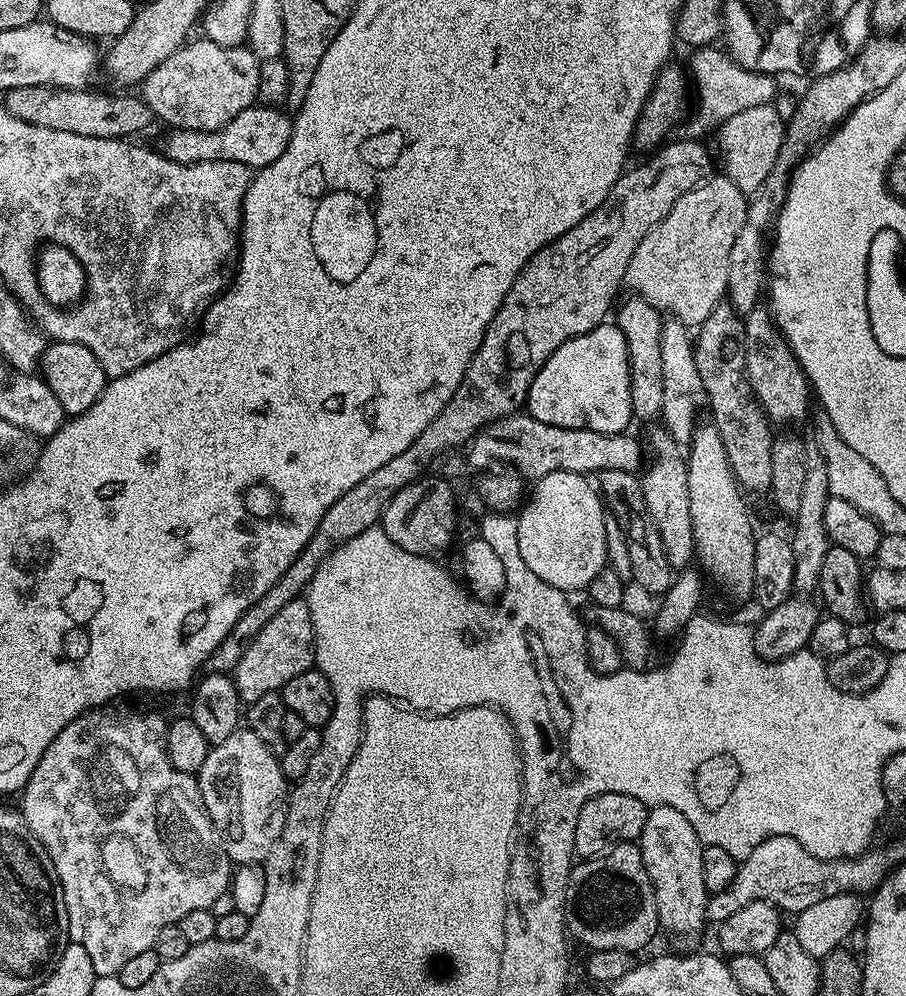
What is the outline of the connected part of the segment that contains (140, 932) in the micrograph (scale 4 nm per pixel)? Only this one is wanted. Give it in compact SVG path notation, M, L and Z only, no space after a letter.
M108 710L93 711L91 714L79 716L42 754L38 766L34 766L34 774L30 774L27 784L22 789L24 801L18 804L24 821L34 830L38 842L46 846L50 858L54 862L54 870L58 870L58 878L62 886L63 902L66 903L68 937L73 944L80 944L86 954L90 954L90 962L94 966L96 976L114 976L135 958L142 954L142 950L150 950L155 946L155 940L162 928L172 924L179 924L186 914L193 910L211 908L214 898L218 894L229 891L224 885L224 876L232 879L234 871L220 838L212 827L210 818L204 810L204 803L200 797L200 785L197 777L191 772L183 772L174 767L168 757L168 748L164 744L164 737L168 734L169 721L163 720L156 712L112 712Z

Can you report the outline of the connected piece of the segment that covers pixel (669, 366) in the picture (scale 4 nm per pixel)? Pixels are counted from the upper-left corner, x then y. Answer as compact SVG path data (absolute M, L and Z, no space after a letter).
M675 318L663 321L660 337L662 338L662 410L659 419L662 421L662 427L681 446L684 446L691 441L692 433L698 427L696 415L699 414L700 407L703 409L706 404L702 378L692 357L694 340L690 335L689 325Z

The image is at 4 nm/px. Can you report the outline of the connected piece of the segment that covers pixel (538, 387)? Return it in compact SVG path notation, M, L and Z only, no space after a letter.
M605 322L578 338L562 342L562 346L558 346L558 350L554 350L554 354L550 354L550 358L546 358L544 365L536 372L534 382L530 382L526 412L551 426L589 428L602 434L628 432L628 423L634 420L630 402L630 366L626 338L622 338L618 325Z

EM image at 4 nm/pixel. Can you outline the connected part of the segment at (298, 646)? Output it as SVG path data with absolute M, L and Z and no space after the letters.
M297 598L286 602L286 606L282 606L282 610L278 610L278 614L274 614L274 618L270 618L270 622L266 622L266 626L262 626L262 630L258 630L256 637L244 647L242 658L234 670L237 694L245 705L258 702L262 694L279 692L286 686L286 682L290 682L290 678L298 678L298 674L313 667L315 658L316 639L314 638L314 626L310 622L310 606L307 599Z

